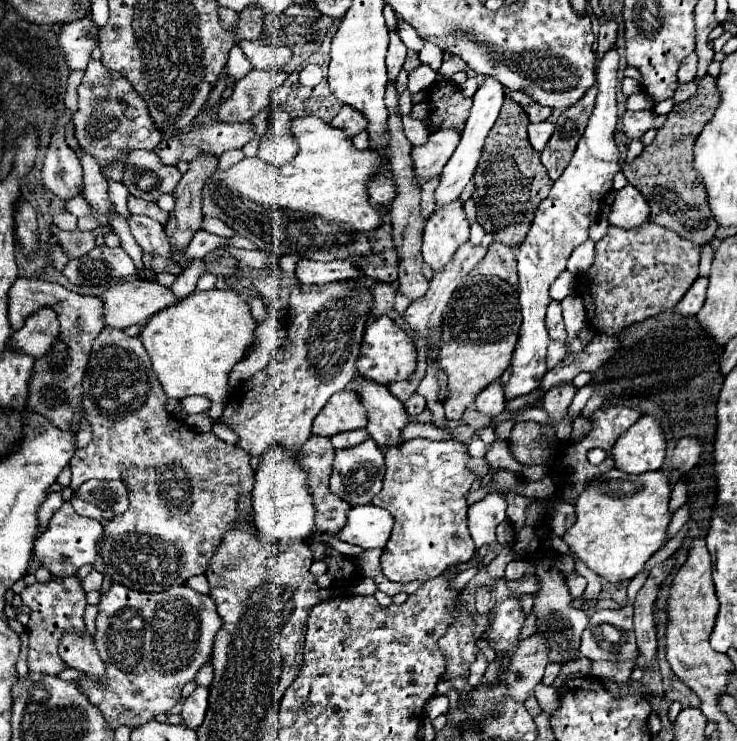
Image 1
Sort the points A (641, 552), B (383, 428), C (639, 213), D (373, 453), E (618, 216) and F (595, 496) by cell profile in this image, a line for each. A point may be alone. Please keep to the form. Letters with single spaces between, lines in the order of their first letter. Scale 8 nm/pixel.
A F
B
C E
D

